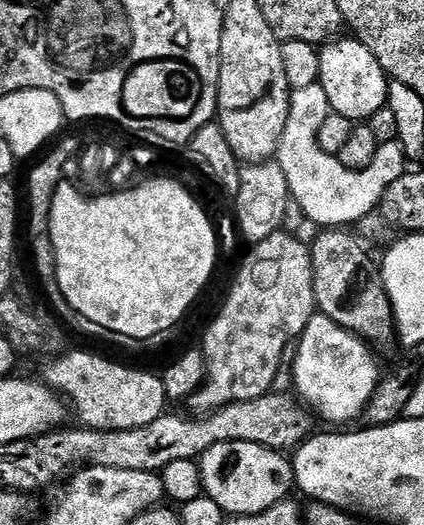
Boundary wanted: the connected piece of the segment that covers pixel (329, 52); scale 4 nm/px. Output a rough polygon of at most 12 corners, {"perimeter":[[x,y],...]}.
{"perimeter":[[364,44],[322,45],[332,113],[361,124],[387,106],[391,79]]}

